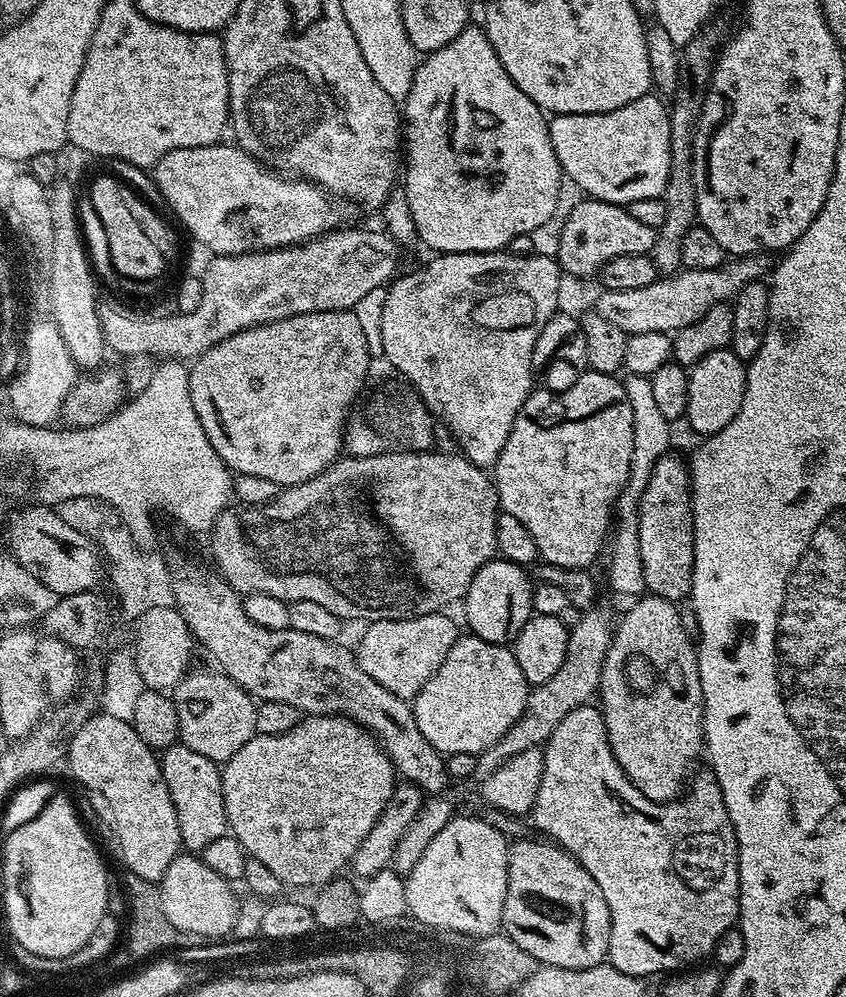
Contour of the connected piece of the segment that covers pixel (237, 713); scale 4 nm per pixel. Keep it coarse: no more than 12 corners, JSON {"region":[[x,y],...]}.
{"region":[[223,672],[171,689],[179,743],[223,765],[257,735],[257,701]]}

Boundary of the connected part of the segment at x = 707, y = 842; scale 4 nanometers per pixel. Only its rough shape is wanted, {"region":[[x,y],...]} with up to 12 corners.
{"region":[[604,714],[543,745],[530,820],[598,882],[607,963],[675,974],[740,914],[722,786],[646,798]]}

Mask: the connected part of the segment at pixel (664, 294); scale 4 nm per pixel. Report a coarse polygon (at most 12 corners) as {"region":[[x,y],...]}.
{"region":[[759,255],[684,268],[594,307],[618,330],[675,333],[759,281]]}

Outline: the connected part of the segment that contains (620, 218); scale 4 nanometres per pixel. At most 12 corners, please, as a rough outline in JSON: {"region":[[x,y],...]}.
{"region":[[581,199],[555,259],[592,278],[610,258],[651,253],[657,229],[627,207]]}

